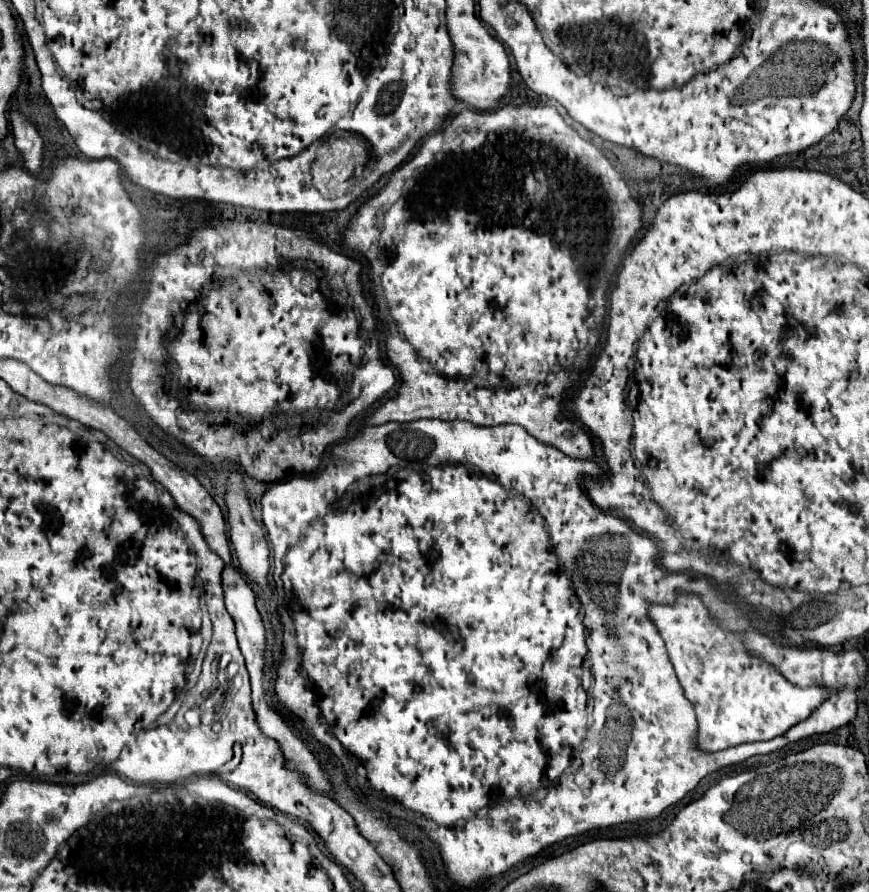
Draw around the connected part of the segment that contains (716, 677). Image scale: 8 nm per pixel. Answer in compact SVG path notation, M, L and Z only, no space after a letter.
M676 591L676 601L672 605L652 603L648 605L648 617L656 625L660 637L666 643L670 663L674 665L678 681L684 689L684 697L692 703L696 711L696 719L698 719L696 745L702 751L720 751L720 749L736 747L750 741L768 741L776 735L782 735L798 721L804 721L820 703L826 701L826 697L832 697L834 693L834 689L828 689L828 687L800 689L792 685L784 675L780 675L770 663L766 663L764 659L752 657L750 651L746 649L744 635L722 627L710 615L702 597L696 593Z

